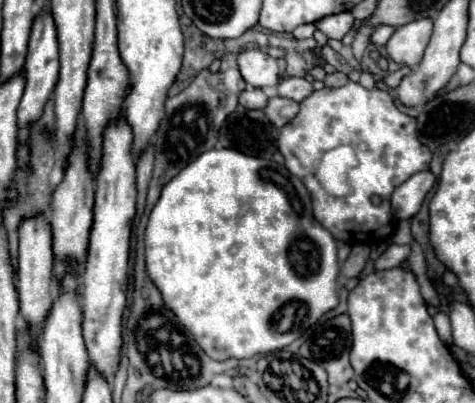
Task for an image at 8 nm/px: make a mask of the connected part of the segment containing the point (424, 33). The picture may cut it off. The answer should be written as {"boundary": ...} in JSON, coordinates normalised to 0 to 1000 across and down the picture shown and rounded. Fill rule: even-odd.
{"boundary":[[[882,47],[836,67],[827,92],[815,102],[815,136],[840,161],[878,161],[895,132],[912,77],[907,47]]]}

